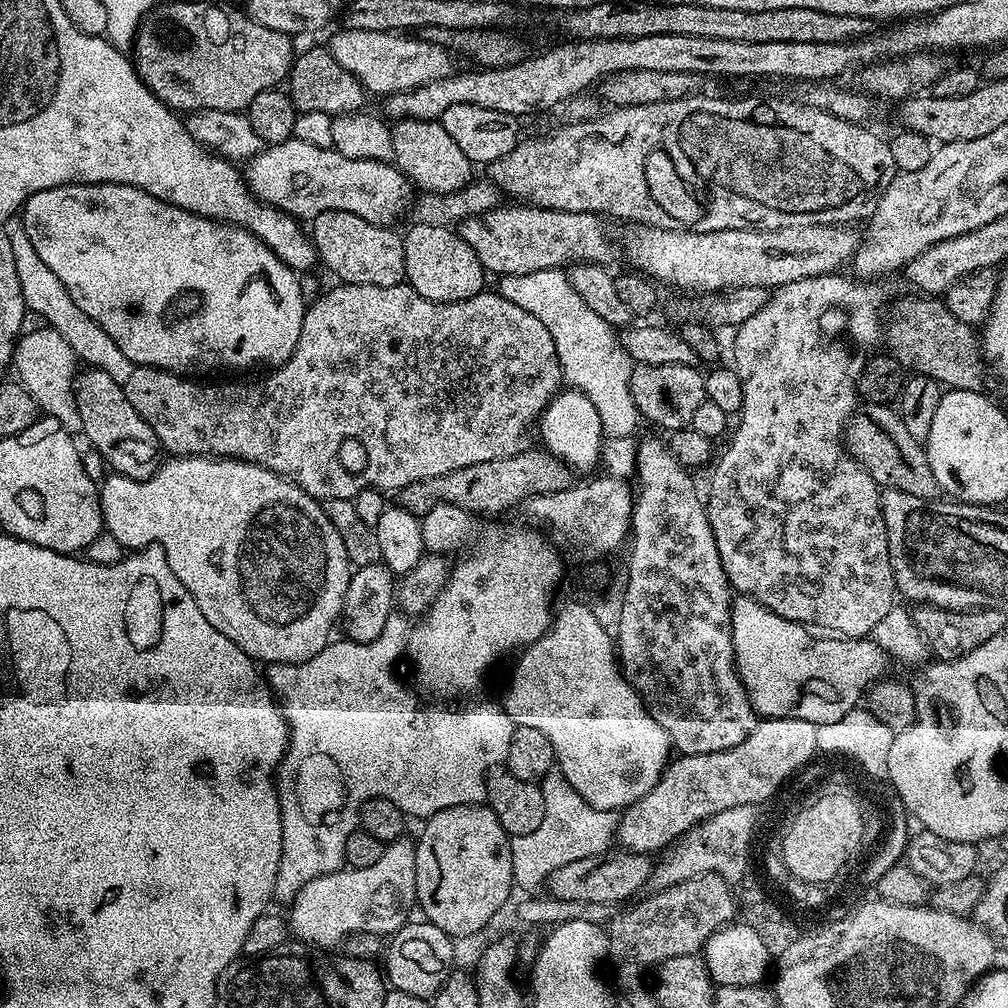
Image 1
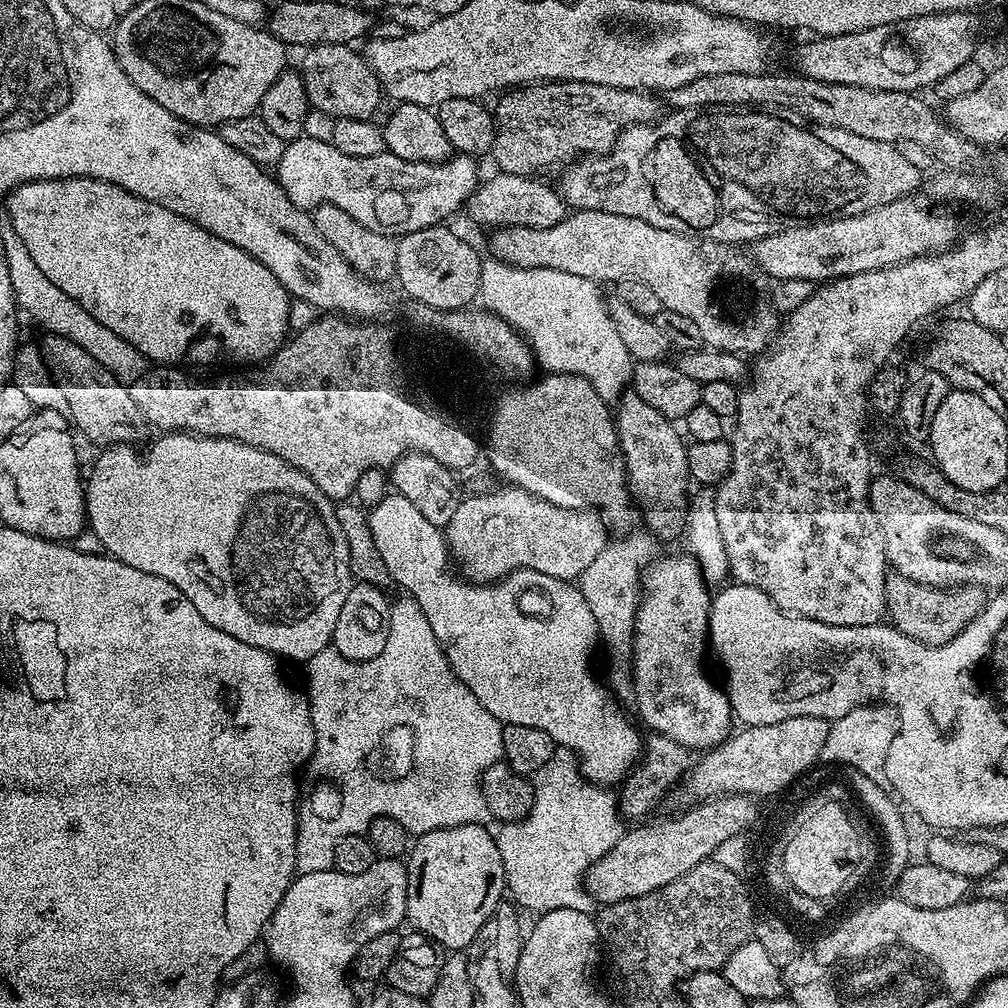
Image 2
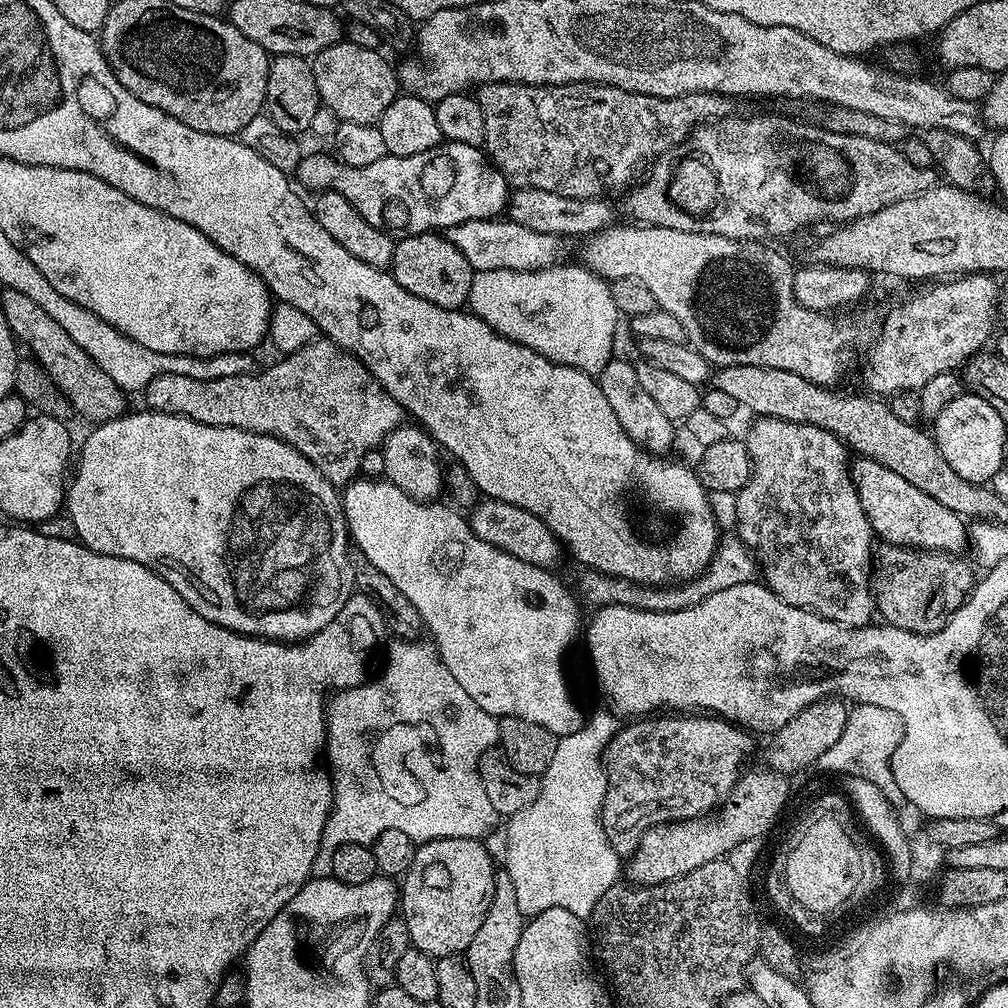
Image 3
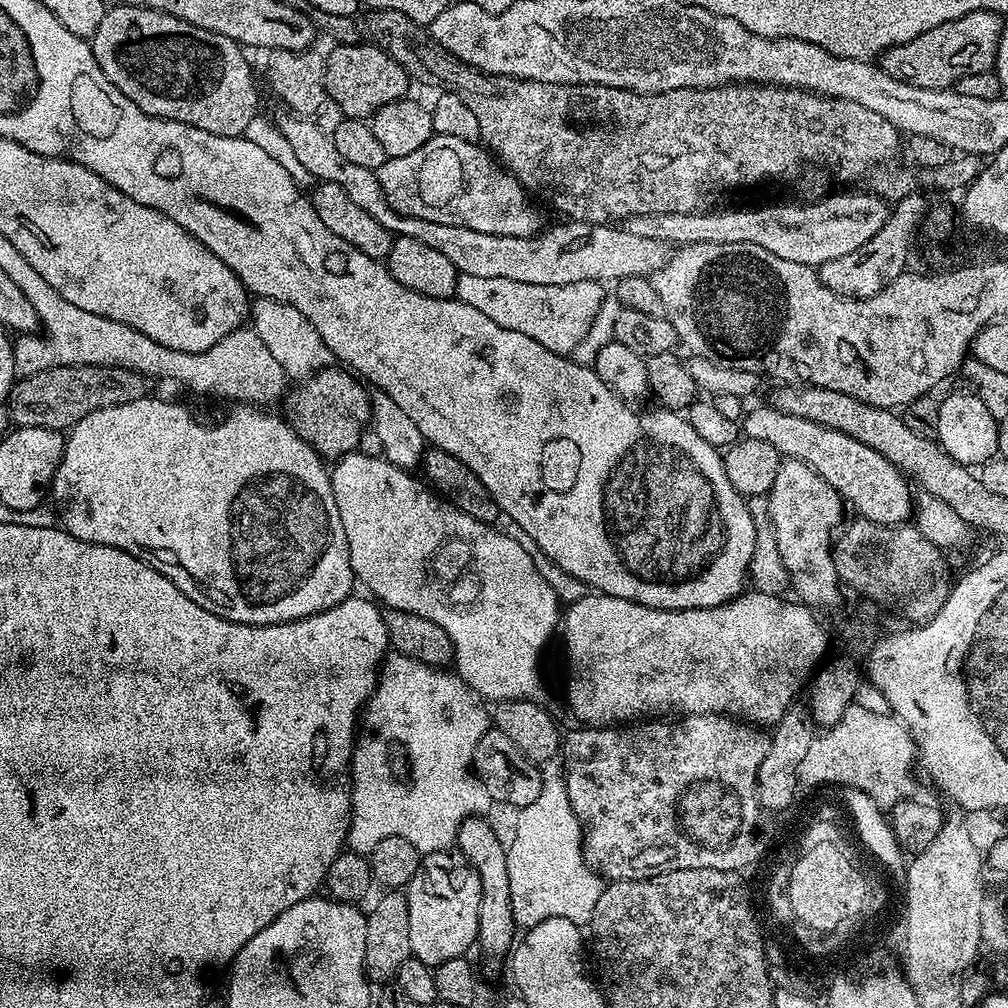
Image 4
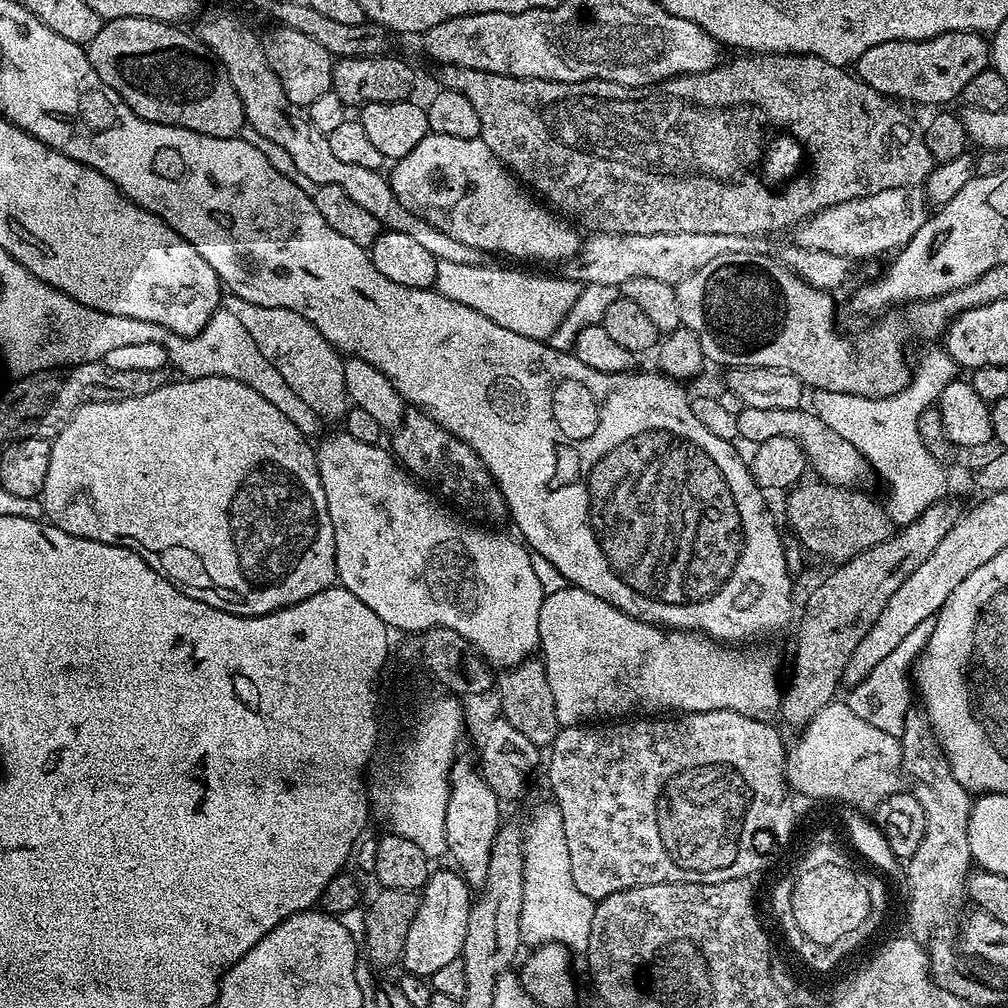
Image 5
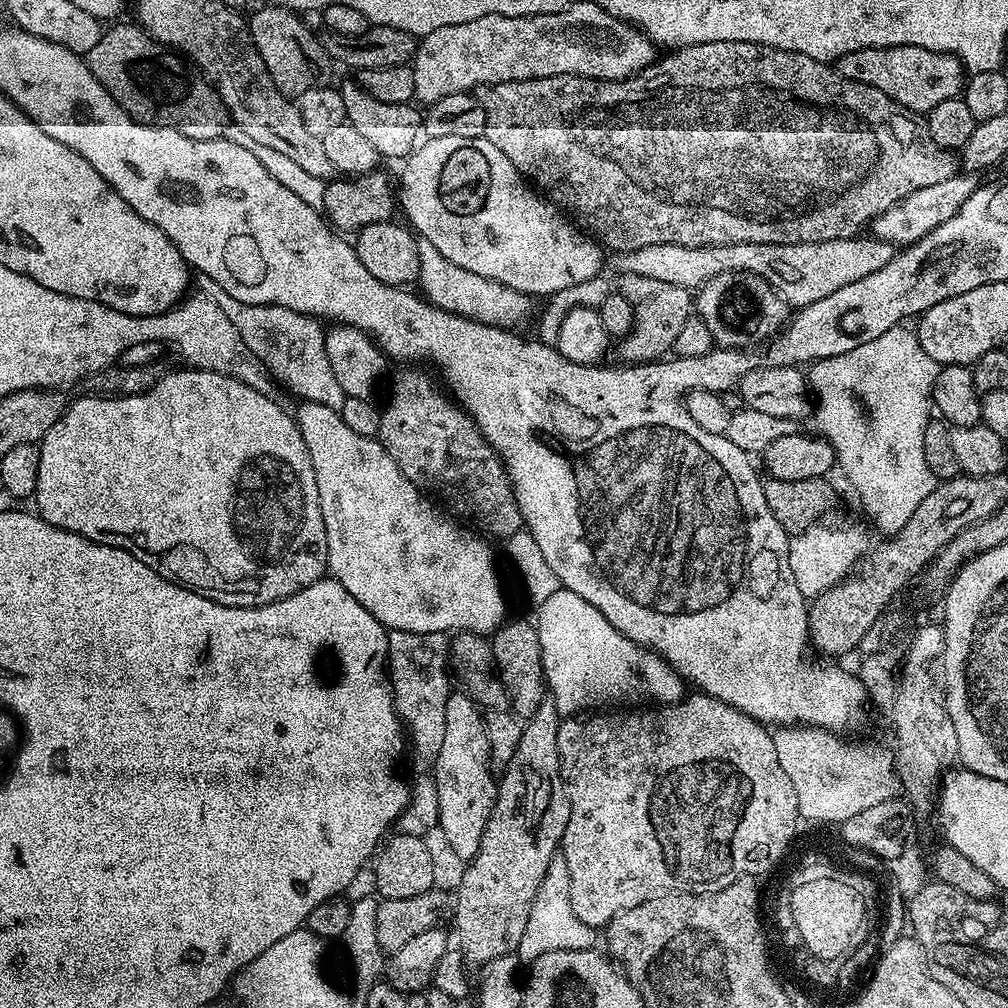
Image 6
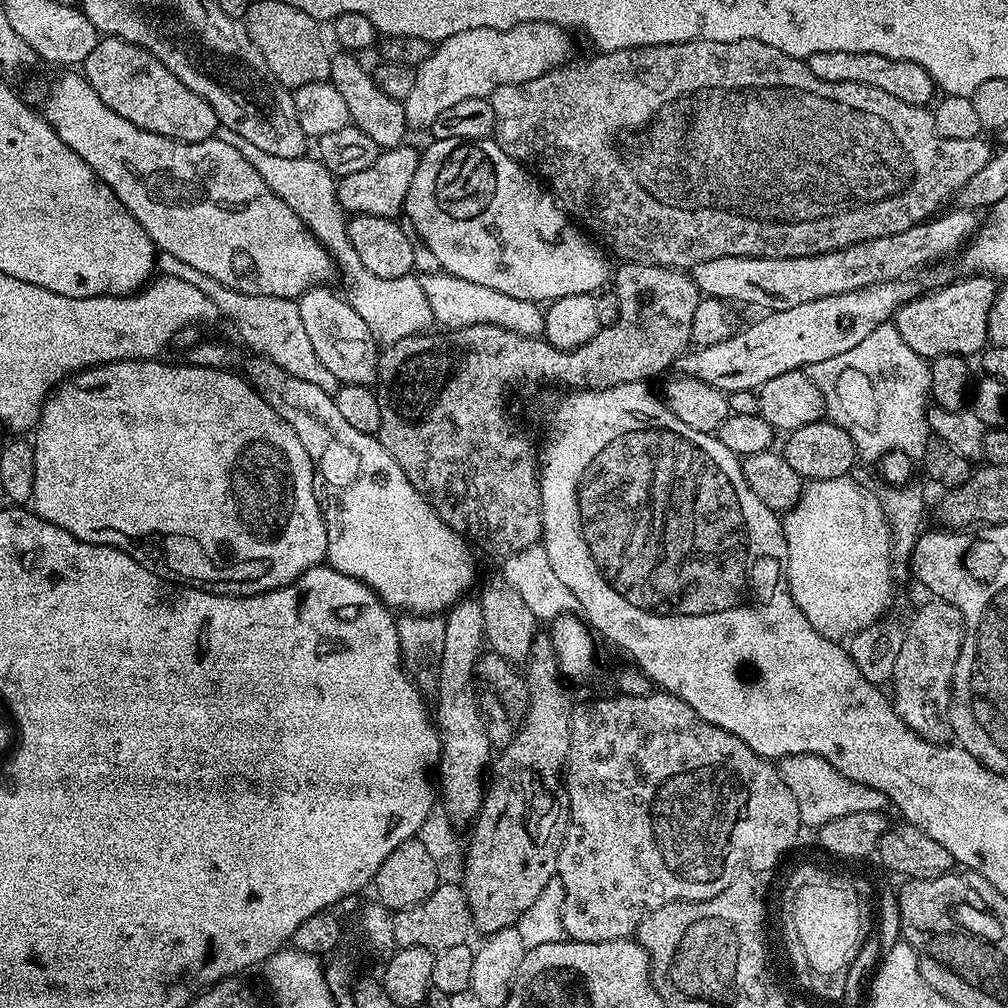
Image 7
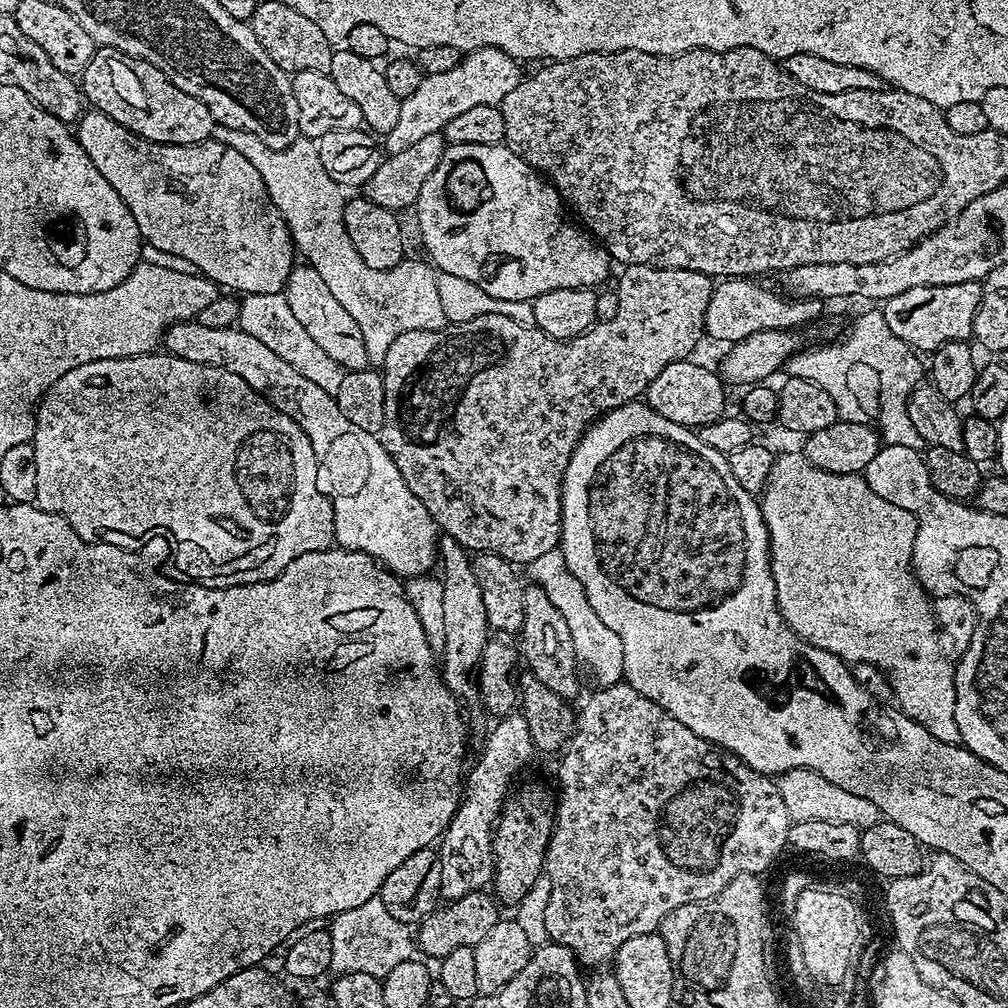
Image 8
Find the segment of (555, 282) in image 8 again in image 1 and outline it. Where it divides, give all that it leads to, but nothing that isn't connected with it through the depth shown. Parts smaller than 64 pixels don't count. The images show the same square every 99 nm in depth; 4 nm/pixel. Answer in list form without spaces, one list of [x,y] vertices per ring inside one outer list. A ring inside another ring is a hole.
[[[295,138],[261,147],[258,155],[243,165],[248,188],[263,204],[310,222],[326,210],[346,210],[385,226],[395,225],[396,214],[407,213],[414,203],[414,185],[387,160],[355,160],[338,154],[335,148],[309,146]]]

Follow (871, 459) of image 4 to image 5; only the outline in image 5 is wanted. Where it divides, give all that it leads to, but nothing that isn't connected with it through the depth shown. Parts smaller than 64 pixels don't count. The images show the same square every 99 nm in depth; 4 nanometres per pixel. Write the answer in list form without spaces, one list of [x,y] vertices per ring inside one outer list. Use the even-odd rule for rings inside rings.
[[[801,406],[794,410],[754,410],[753,408],[744,408],[742,414],[738,414],[738,437],[741,441],[749,440],[749,445],[755,446],[766,442],[766,438],[794,438],[798,446],[802,448],[808,459],[811,471],[817,472],[819,479],[825,484],[833,484],[839,488],[856,488],[864,486],[868,476],[873,475],[872,467],[866,462],[846,438],[838,438],[822,418],[818,418],[815,411]]]

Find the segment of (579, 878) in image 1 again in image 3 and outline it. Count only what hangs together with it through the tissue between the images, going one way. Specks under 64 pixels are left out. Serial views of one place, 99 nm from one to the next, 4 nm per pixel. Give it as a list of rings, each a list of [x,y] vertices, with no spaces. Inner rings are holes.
[[[756,772],[755,775],[748,776],[739,788],[736,788],[736,796],[732,798],[732,804],[728,806],[728,814],[720,816],[720,820],[709,820],[706,816],[698,816],[695,820],[678,820],[667,824],[657,824],[645,831],[635,845],[630,859],[626,864],[626,876],[631,883],[638,884],[661,884],[670,882],[674,878],[682,878],[690,874],[690,870],[698,870],[706,862],[714,862],[727,857],[727,850],[736,844],[743,837],[756,836],[757,833],[764,831],[772,822],[776,815],[777,808],[783,804],[784,796],[788,792],[788,779],[768,775],[764,772]]]

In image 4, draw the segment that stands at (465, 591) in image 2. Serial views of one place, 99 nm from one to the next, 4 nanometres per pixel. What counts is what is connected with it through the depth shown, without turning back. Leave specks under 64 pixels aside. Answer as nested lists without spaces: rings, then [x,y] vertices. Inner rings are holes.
[[[360,451],[347,452],[345,456],[339,457],[335,461],[336,465],[331,465],[330,475],[332,477],[332,489],[334,490],[334,503],[338,505],[338,518],[342,518],[342,530],[346,530],[346,546],[350,550],[350,566],[352,575],[357,581],[360,580],[373,592],[381,605],[397,608],[403,612],[413,612],[421,618],[430,618],[446,634],[450,636],[452,643],[452,654],[454,657],[454,672],[459,676],[469,689],[477,697],[499,702],[502,700],[536,700],[540,692],[540,655],[544,652],[544,647],[548,644],[548,639],[552,636],[552,631],[557,631],[562,620],[562,601],[554,594],[550,582],[538,574],[538,566],[534,566],[534,558],[529,549],[524,549],[512,536],[507,536],[504,532],[499,532],[499,527],[483,524],[470,514],[458,510],[453,504],[441,498],[423,479],[415,480],[411,471],[394,466],[385,460],[383,455],[368,457]]]

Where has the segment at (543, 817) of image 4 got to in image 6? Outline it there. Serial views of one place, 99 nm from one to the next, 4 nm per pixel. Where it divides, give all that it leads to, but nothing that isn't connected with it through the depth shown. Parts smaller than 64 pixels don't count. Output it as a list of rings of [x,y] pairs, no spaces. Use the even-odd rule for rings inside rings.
[[[562,858],[552,860],[546,878],[542,878],[542,886],[538,886],[534,906],[530,906],[530,918],[526,918],[526,930],[518,949],[519,959],[531,962],[542,954],[550,954],[550,950],[586,950],[593,947],[592,936],[594,929],[586,926],[572,909],[570,870],[566,870],[566,862]]]

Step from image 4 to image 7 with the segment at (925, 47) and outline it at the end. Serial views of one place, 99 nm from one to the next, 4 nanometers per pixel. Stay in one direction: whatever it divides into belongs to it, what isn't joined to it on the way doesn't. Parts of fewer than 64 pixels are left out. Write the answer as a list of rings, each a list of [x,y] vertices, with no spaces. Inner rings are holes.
[[[830,50],[807,57],[806,63],[810,66],[810,74],[815,74],[826,82],[854,82],[862,86],[874,86],[874,90],[886,90],[886,94],[894,94],[894,98],[907,104],[931,105],[938,92],[936,83],[922,66],[914,62],[882,58],[882,54],[873,52]]]

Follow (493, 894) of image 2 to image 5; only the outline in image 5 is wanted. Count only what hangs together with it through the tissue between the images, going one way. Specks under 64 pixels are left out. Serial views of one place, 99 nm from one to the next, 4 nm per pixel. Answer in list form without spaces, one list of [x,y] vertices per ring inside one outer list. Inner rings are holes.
[[[433,871],[419,893],[420,909],[414,914],[414,922],[410,922],[410,934],[406,934],[402,957],[402,968],[407,975],[430,978],[434,970],[461,959],[474,896],[459,871],[451,871]]]

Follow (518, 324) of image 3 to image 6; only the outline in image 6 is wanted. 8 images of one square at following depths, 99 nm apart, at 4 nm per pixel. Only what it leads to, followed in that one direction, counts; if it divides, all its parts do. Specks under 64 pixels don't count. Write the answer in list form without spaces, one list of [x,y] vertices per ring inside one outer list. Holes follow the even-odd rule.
[[[429,244],[422,248],[422,289],[428,302],[447,312],[459,316],[469,316],[472,320],[481,320],[484,324],[497,326],[520,326],[532,312],[533,297],[524,295],[518,290],[510,290],[510,286],[502,286],[502,282],[494,282],[490,278],[482,278],[482,274],[474,274],[474,270],[462,270],[462,266],[454,266],[438,249]]]

